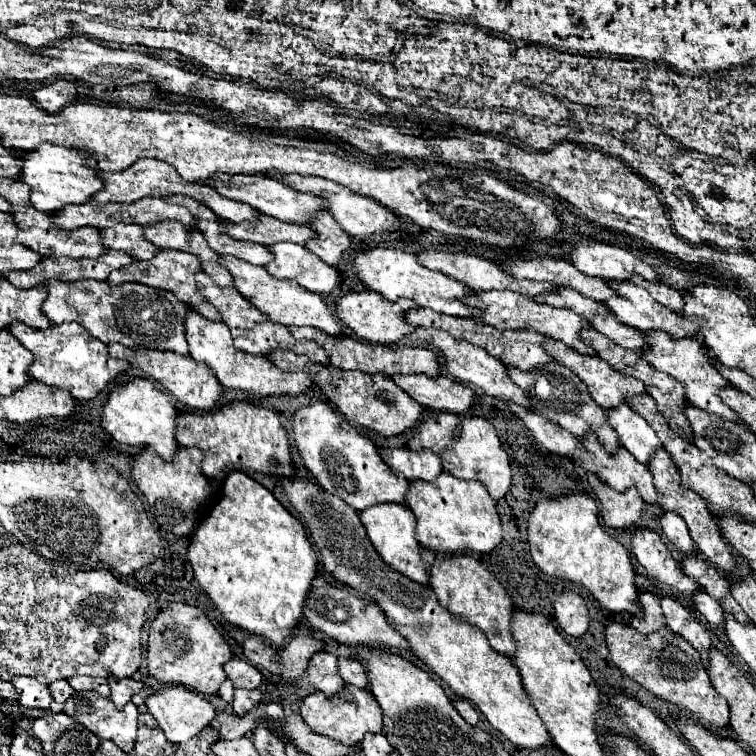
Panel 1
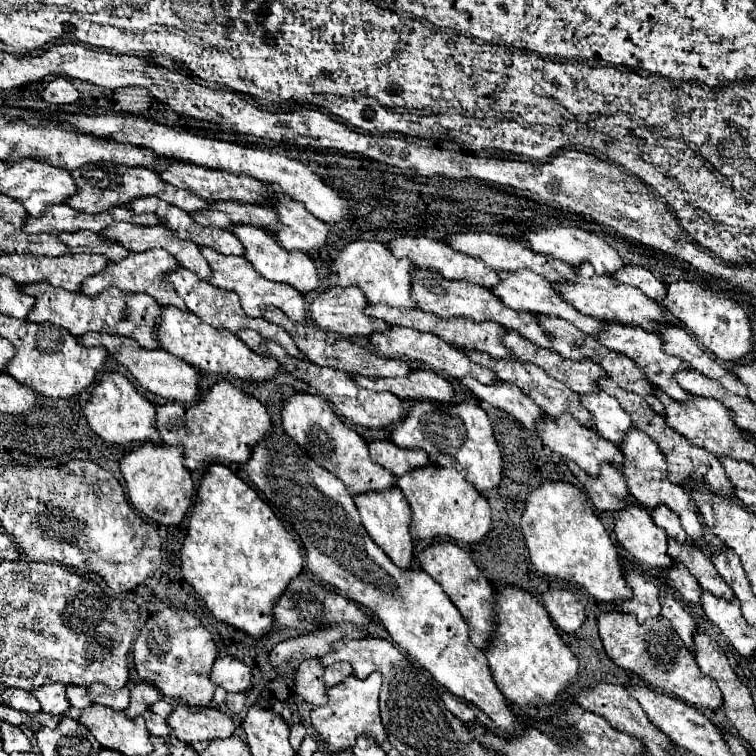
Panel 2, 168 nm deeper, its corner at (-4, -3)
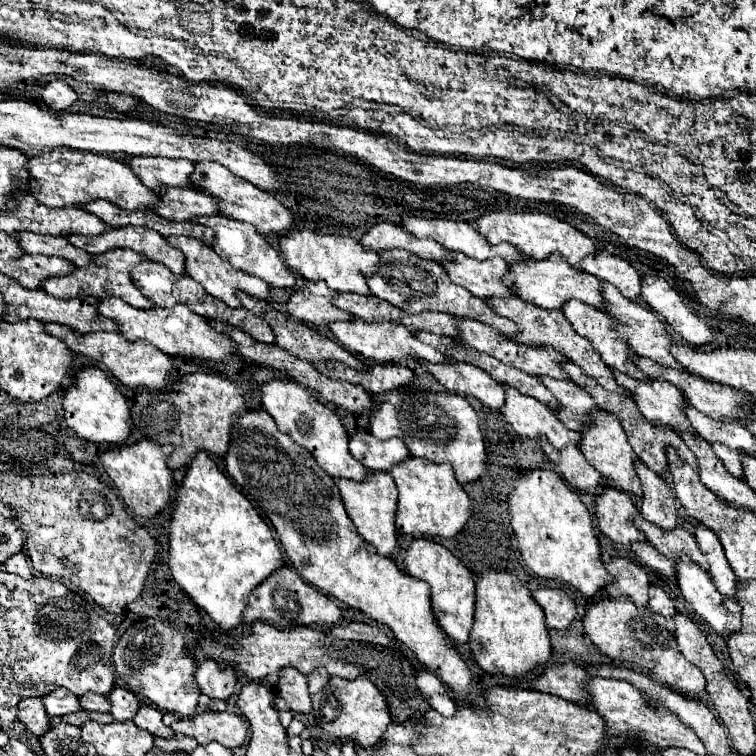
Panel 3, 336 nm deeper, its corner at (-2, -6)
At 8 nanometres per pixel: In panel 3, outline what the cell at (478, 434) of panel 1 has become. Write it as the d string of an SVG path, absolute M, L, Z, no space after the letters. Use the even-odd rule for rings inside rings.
M411 388L385 394L385 400L371 414L369 432L379 440L401 438L409 446L411 456L431 460L435 464L449 462L459 484L475 482L487 468L485 440L479 428L479 418L467 398L457 394L433 394Z

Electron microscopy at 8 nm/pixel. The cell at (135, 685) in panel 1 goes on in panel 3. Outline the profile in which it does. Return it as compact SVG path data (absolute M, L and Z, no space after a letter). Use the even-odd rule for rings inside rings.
M141 704L137 716L135 716L135 724L155 736L163 736L163 738L171 738L173 736L173 730L169 726L163 724L163 714L161 710L157 710L155 706L149 706L149 704Z

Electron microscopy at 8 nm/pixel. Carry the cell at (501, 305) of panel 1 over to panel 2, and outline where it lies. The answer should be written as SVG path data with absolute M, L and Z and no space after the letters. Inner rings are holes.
M415 267L413 269L413 283L411 283L411 297L417 301L417 309L433 313L437 317L469 317L473 321L495 321L505 329L517 331L521 337L533 341L535 345L551 347L549 335L541 329L541 325L537 323L533 313L513 311L513 309L505 307L483 285L475 285L475 283L465 281L465 279L443 279L443 275L437 269Z

